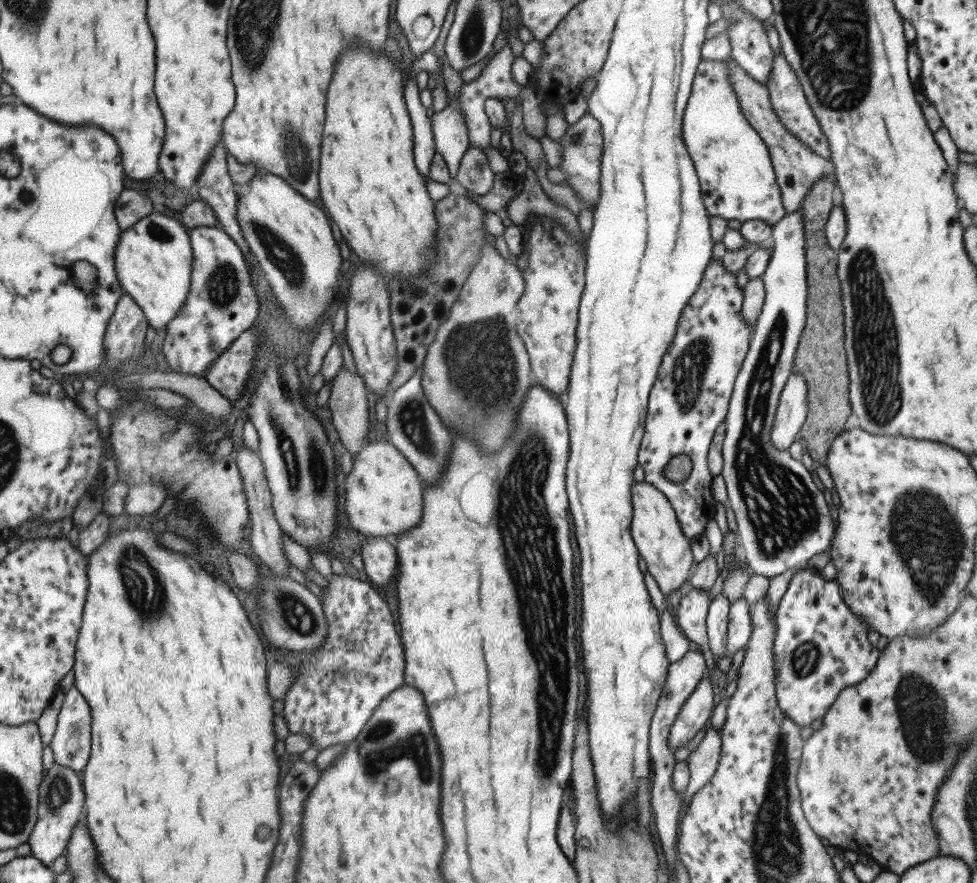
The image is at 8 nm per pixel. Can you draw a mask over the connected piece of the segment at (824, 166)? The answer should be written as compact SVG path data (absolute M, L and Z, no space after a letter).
M730 56L724 58L724 61L727 62L728 81L731 84L733 92L735 92L735 98L737 98L739 108L741 108L741 112L745 117L745 120L747 120L753 130L757 131L760 139L768 148L771 168L773 170L774 178L781 196L781 205L783 205L786 213L795 212L800 207L800 203L803 201L803 198L807 196L809 188L815 184L815 181L819 180L819 178L831 178L831 180L835 180L835 176L833 177L831 175L833 164L828 159L823 159L823 157L819 157L818 154L815 154L812 150L809 150L779 122L777 115L771 108L768 90L765 86L763 86L760 82L754 81Z

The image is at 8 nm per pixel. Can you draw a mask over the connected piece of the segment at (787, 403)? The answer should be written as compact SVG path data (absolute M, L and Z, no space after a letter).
M791 372L785 381L771 425L771 444L777 450L786 450L800 434L807 407L807 387L798 372Z

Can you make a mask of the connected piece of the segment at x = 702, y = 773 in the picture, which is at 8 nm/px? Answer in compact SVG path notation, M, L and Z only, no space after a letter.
M710 726L705 730L700 743L685 760L689 774L688 784L684 788L684 796L687 800L713 777L719 755L720 734Z

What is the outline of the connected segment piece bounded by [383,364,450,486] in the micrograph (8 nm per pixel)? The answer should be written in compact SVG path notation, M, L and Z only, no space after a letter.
M422 364L385 399L383 434L416 470L422 484L431 486L440 475L450 451L450 437L435 409L427 402L421 386Z

